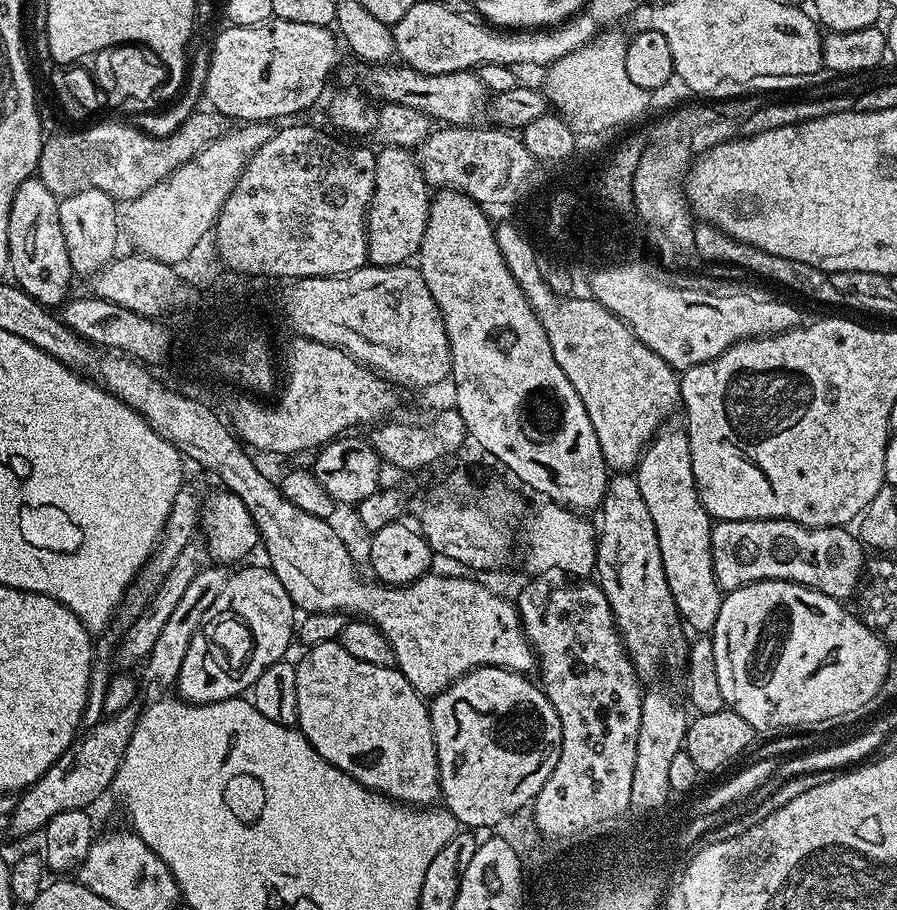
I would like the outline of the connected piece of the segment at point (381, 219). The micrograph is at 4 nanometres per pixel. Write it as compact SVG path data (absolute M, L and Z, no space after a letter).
M384 146L376 152L374 170L374 194L368 207L368 264L377 268L389 268L395 264L407 265L408 260L420 251L420 243L426 234L430 187L424 180L423 170L417 163L417 157L409 149Z

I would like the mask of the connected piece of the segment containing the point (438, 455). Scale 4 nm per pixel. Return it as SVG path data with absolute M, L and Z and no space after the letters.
M448 406L448 409L436 412L428 412L426 410L408 412L398 422L388 424L380 430L374 431L372 436L369 435L368 441L387 465L390 463L400 470L418 470L458 451L464 440L467 441L467 438L465 422L462 420L461 415L458 414L455 407Z

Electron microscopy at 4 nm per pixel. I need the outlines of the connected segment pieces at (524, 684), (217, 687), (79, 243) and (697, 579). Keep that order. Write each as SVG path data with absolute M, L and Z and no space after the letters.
M494 666L473 668L462 678L454 681L445 692L440 692L431 697L432 733L436 743L436 753L438 754L442 804L451 812L457 825L463 826L465 829L488 828L491 824L502 823L507 816L514 815L519 808L527 809L535 800L538 790L542 790L542 786L546 786L546 778L550 778L550 774L554 774L554 770L558 766L558 758L562 754L562 722L558 718L554 706L546 698L543 687L536 682L531 684L528 679L529 677L525 673L511 672L509 668L495 668Z
M244 568L229 575L222 594L214 606L206 610L202 626L190 638L190 650L182 662L175 687L189 704L209 704L243 697L252 684L274 662L289 655L288 647L294 644L294 629L298 624L298 609L290 594L272 569Z
M87 188L60 200L58 218L62 226L62 238L66 238L70 266L77 277L96 276L117 255L116 239L122 236L122 224L118 219L118 212L116 216L116 208L117 201L113 200L110 194L93 188Z
M665 423L652 437L640 456L634 475L638 490L642 490L642 498L650 509L650 518L654 518L654 530L658 534L658 550L662 550L666 582L670 586L670 594L674 598L680 619L689 629L697 628L697 633L708 634L711 633L714 622L718 622L718 610L724 601L712 561L714 521L698 498L687 431L681 425L679 428L672 423Z

